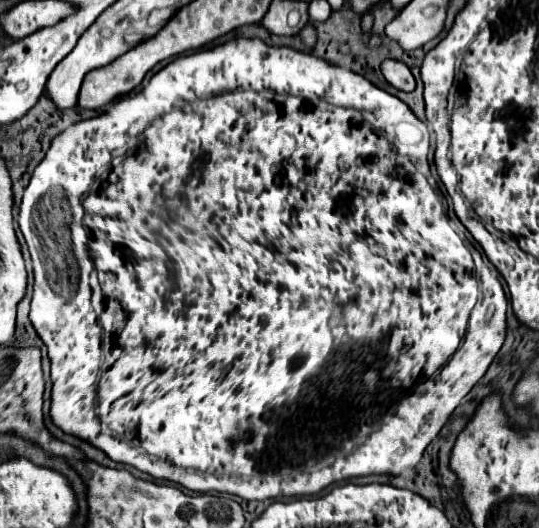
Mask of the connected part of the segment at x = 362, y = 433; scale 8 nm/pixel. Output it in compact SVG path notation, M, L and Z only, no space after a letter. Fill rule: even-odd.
M254 38L254 40L230 40L222 46L216 46L212 50L202 50L202 52L194 52L190 56L180 56L176 60L172 60L166 68L162 68L158 74L154 74L150 78L150 82L140 90L137 94L131 96L120 96L112 102L112 106L90 120L82 120L78 124L72 124L70 128L66 128L64 132L60 132L44 160L36 166L32 178L30 178L28 188L23 192L22 201L19 208L18 224L25 238L30 254L32 254L32 262L34 262L34 294L32 294L32 302L30 302L30 320L32 326L36 328L36 332L40 332L44 344L48 346L48 356L52 362L52 406L50 406L50 416L54 420L56 426L60 426L64 432L74 434L78 438L88 440L90 444L94 444L96 448L104 450L114 462L124 462L130 464L142 472L148 472L154 478L164 478L176 484L186 486L188 490L196 490L196 492L210 492L210 490L218 490L218 492L228 492L228 494L236 494L240 498L246 500L266 500L266 498L278 498L278 496L306 496L306 494L318 494L322 492L326 486L340 482L340 480L348 480L348 478L356 478L356 476L368 476L368 474L392 474L398 476L406 470L416 468L416 464L422 458L422 452L426 450L426 446L432 442L432 438L440 432L440 428L446 424L448 416L454 412L454 408L460 404L460 400L470 392L470 388L484 376L484 372L488 370L490 362L494 360L494 356L498 354L498 350L502 348L504 342L504 332L506 332L506 308L508 308L508 298L504 294L502 282L500 278L494 274L492 264L484 258L484 254L480 250L476 250L474 246L467 240L464 232L466 228L459 221L451 221L447 214L447 202L441 193L434 189L429 184L428 176L432 176L430 172L428 156L430 139L429 131L426 124L418 119L411 109L395 96L390 96L388 92L376 88L374 84L370 84L364 76L354 74L352 70L340 68L340 66L332 66L312 54L306 52L298 52L286 46L268 46L262 40ZM47 228L70 228L71 239L66 242L64 238L60 240L60 236L56 236L56 242L46 242L44 238L44 230ZM152 252L164 252L160 256L152 256ZM50 256L50 264L44 264L44 258ZM92 259L98 270L98 278L102 284L102 292L104 292L104 312L102 312L102 326L98 322L96 312L92 310L90 304L90 278L88 276L94 271ZM100 334L102 334L102 342L104 342L104 356L106 356L106 370L101 372L100 354L102 354L102 346L100 346ZM312 374L320 374L324 376L324 384L326 384L326 394L316 394L312 392L314 388L308 388L308 394L302 394L302 388L306 388L306 384L310 384L310 376ZM106 424L110 428L112 434L102 432L102 426Z

